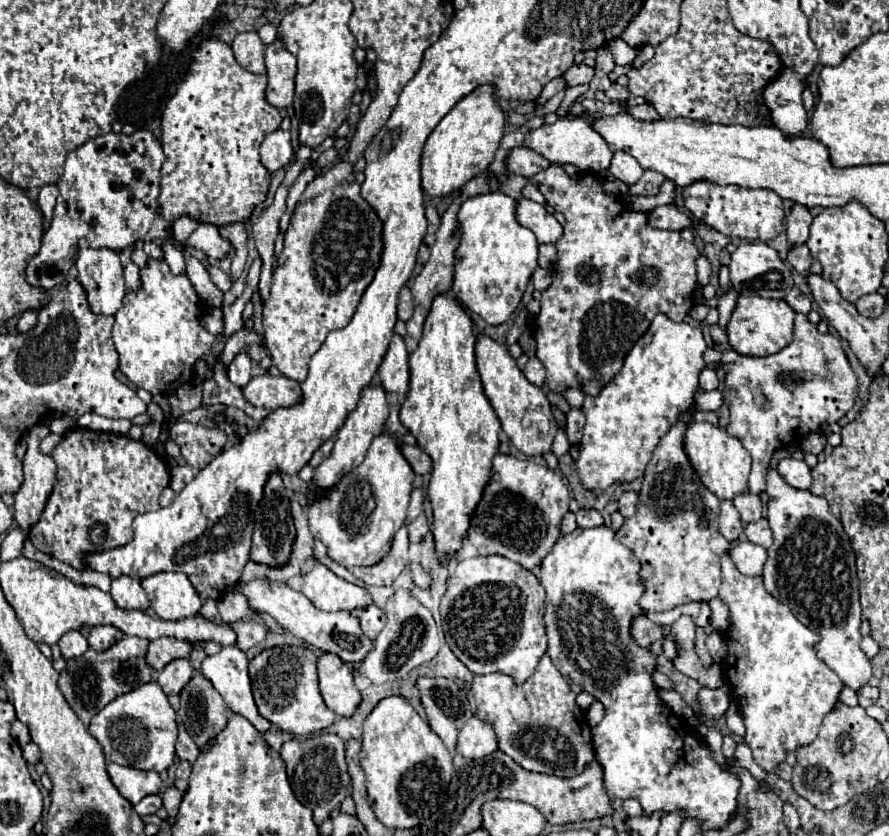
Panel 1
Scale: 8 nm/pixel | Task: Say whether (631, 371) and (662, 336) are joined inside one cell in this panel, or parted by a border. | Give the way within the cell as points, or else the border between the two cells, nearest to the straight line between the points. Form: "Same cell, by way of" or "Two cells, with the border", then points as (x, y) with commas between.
Same cell, by way of (627, 366), (640, 362)

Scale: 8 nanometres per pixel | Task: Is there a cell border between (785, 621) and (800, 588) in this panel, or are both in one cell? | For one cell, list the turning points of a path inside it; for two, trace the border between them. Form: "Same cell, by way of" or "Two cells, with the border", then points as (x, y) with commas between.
Two cells, with the border (763, 575), (766, 590), (772, 596), (787, 604), (798, 617), (798, 620), (801, 620), (802, 624), (809, 626), (814, 632), (818, 632), (821, 639)

